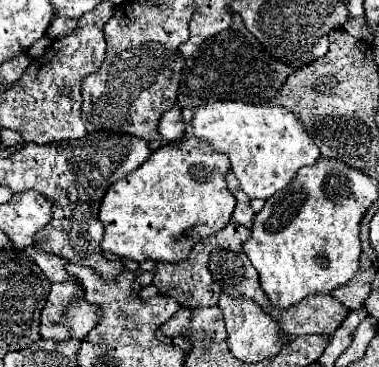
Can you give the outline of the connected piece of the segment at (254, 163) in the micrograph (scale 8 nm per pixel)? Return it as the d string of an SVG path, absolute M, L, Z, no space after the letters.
M232 100L198 106L192 118L192 128L194 136L204 138L216 152L230 158L232 172L248 198L270 198L274 192L286 188L300 168L312 166L320 158L320 150L298 118L278 106L256 106Z

